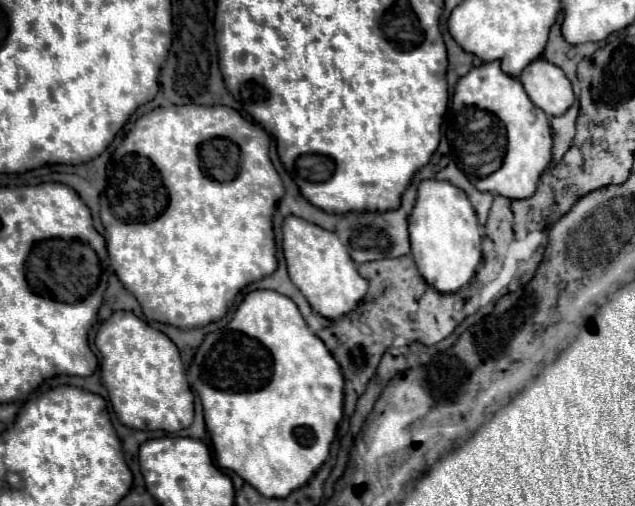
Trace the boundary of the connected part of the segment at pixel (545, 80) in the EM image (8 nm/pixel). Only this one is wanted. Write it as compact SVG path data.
M546 59L532 61L518 79L522 81L532 103L548 117L566 113L566 109L574 103L574 91L564 71Z

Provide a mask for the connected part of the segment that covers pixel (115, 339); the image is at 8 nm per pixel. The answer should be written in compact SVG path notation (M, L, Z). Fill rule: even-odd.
M116 311L108 321L104 321L96 335L96 347L102 353L102 383L108 389L114 413L130 429L166 431L176 433L192 423L194 417L194 395L184 375L184 365L178 347L158 329L152 329L146 321L138 319L132 311Z

